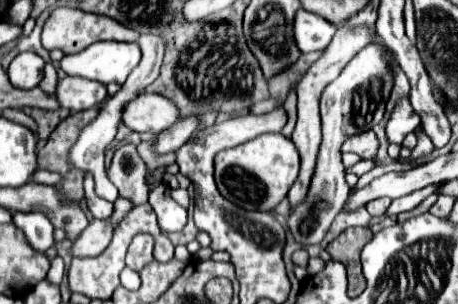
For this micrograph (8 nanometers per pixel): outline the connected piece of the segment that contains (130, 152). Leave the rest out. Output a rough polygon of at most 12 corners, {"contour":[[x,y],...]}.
{"contour":[[135,144],[115,150],[107,178],[135,206],[147,202],[147,166]]}

